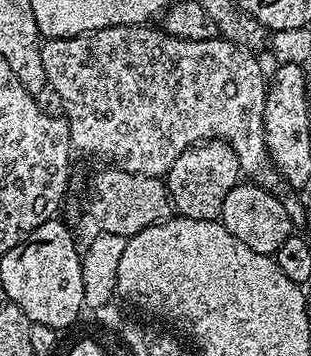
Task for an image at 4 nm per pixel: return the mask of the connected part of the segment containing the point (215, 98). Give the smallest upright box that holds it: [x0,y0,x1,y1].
[41,24,283,192]

